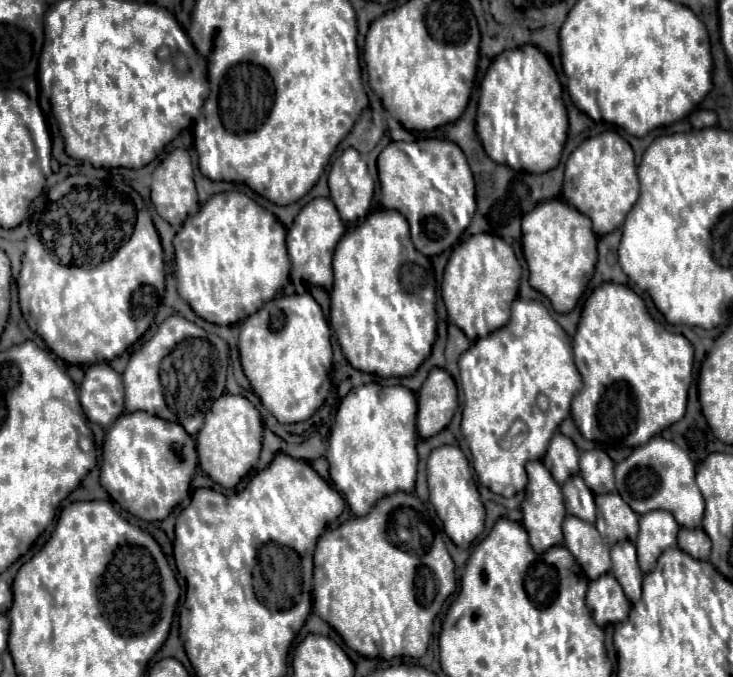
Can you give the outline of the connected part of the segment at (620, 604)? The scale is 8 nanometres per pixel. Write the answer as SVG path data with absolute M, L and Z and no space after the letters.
M606 573L600 579L590 581L586 593L586 605L600 627L608 623L626 621L632 607L632 603L626 599L620 583L612 573Z

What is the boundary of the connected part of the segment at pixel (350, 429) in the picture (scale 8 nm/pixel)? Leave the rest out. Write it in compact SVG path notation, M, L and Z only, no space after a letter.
M368 383L358 389L352 389L340 403L336 421L330 431L328 439L328 453L326 459L330 463L330 477L340 493L344 493L352 513L356 517L366 515L376 501L396 491L414 491L416 483L416 397L410 389L402 385L384 387L378 383Z

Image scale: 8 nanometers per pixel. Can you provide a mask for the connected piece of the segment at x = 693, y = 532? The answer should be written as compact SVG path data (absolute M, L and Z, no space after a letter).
M696 527L696 529L682 529L680 531L678 547L698 561L708 561L712 543L710 543L708 535L704 535L704 529Z

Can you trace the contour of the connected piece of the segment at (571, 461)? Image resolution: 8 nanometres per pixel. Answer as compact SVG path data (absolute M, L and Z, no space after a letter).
M556 433L550 441L548 453L544 457L544 465L548 467L556 483L562 485L568 477L578 473L578 449L566 435Z

